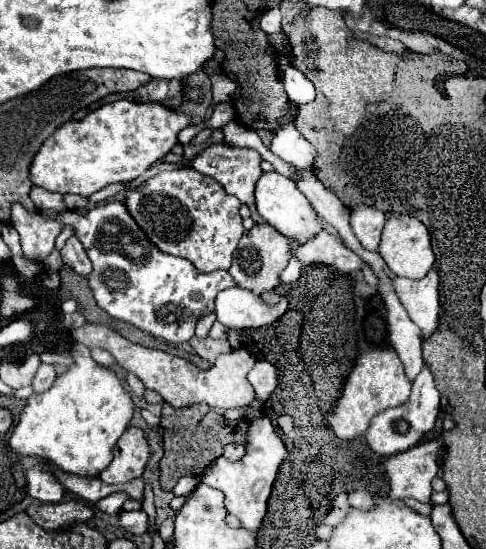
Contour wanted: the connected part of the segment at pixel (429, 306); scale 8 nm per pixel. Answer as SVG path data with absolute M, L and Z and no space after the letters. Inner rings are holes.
M433 268L421 280L393 278L395 292L405 310L409 312L411 320L423 330L423 338L427 338L433 330L437 330L437 318L439 318L437 284L439 276Z

